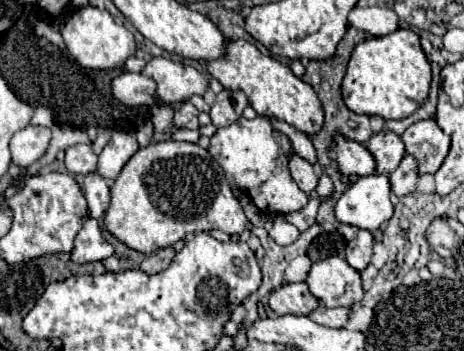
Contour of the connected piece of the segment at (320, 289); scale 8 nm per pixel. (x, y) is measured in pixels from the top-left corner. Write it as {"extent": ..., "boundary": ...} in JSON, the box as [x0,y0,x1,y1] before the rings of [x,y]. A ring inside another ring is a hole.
{"extent":[306,255,364,307],"boundary":[[[338,255],[312,263],[306,283],[310,293],[326,307],[352,307],[364,295],[360,271]]]}

